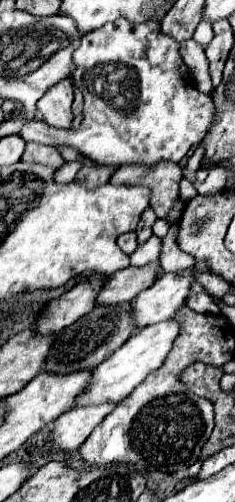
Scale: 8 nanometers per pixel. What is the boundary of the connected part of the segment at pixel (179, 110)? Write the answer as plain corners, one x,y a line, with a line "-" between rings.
118,18
116,22
110,22
94,32
88,32
84,38
82,38
82,44
78,48
78,52
74,52
74,62
78,66
78,70
74,72
72,80
74,84
82,90
84,94
84,122
80,124
80,128
76,130
60,130
60,128
54,128
44,122
44,120
26,120
24,126
22,126
22,138
26,142
38,142
38,144
48,144
48,146
54,146
54,144
68,144
72,148
76,148
78,152
82,152
86,158
90,158
92,162
96,164
108,164
108,166
122,166
122,164
142,164
142,166
152,166
156,164
158,160
172,160
172,162
180,162
186,152
194,146
194,144
200,144
202,138
206,136
206,132
212,128
214,124
214,118
216,118
216,110
214,110
214,104
212,104
212,96
210,94
202,94
192,78
190,78
190,72
188,72
188,66
182,62
180,54
178,54
178,44
174,44
172,38
166,38
160,30
158,30
158,22
156,20
150,20
150,22
142,22
142,24
136,24
136,22
130,22
126,18

